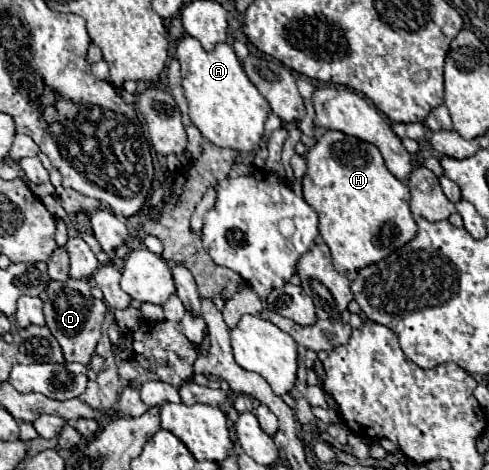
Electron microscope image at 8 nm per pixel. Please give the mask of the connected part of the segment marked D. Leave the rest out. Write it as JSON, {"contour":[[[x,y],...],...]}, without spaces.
{"contour":[[[68,279],[68,281],[50,281],[48,285],[48,301],[44,303],[46,325],[50,333],[58,339],[64,359],[76,363],[90,363],[90,357],[96,349],[96,343],[102,337],[102,321],[106,315],[106,305],[102,299],[92,297],[90,283],[86,279]]]}

